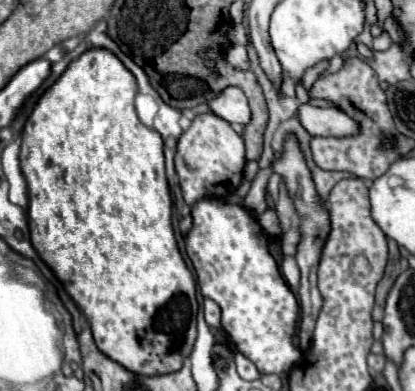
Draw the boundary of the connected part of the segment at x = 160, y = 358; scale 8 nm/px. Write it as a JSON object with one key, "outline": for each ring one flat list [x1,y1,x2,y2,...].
{"outline":[[94,47,84,51,78,59,74,59,66,71,56,79,52,87,44,91,44,95,36,101,32,113,28,115,22,131,22,147,20,147,20,165,22,173,28,183,28,223,30,223,30,239,42,261,56,273,56,277,66,285,68,295,76,301,76,305,84,311,86,319,90,321,94,341,98,349,108,355,110,359,118,361,132,373,172,373,182,367,182,359,186,359,196,341,196,281,186,267,172,229,172,197,166,181,164,171,164,151,162,151,162,137,158,131,146,127,134,109,134,97,138,93,136,77,124,67,124,63,104,47]]}

